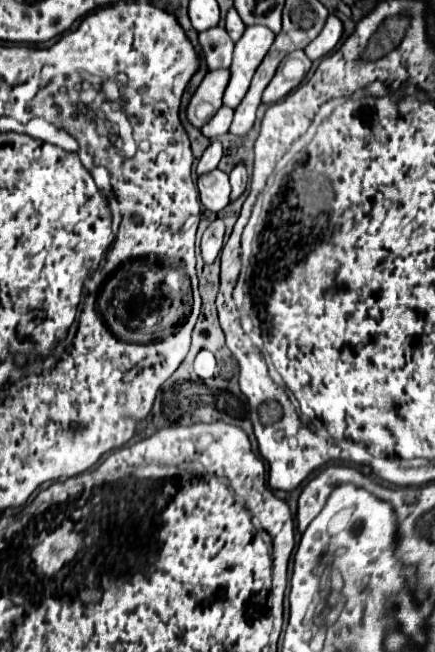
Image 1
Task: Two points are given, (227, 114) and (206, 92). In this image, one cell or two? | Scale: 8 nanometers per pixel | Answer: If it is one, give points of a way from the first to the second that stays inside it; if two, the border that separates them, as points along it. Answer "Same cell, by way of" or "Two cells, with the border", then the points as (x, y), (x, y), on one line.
Two cells, with the border (201, 130), (203, 128), (203, 125), (206, 125), (215, 116), (215, 113), (217, 113), (217, 111), (219, 111), (219, 109), (222, 106)

